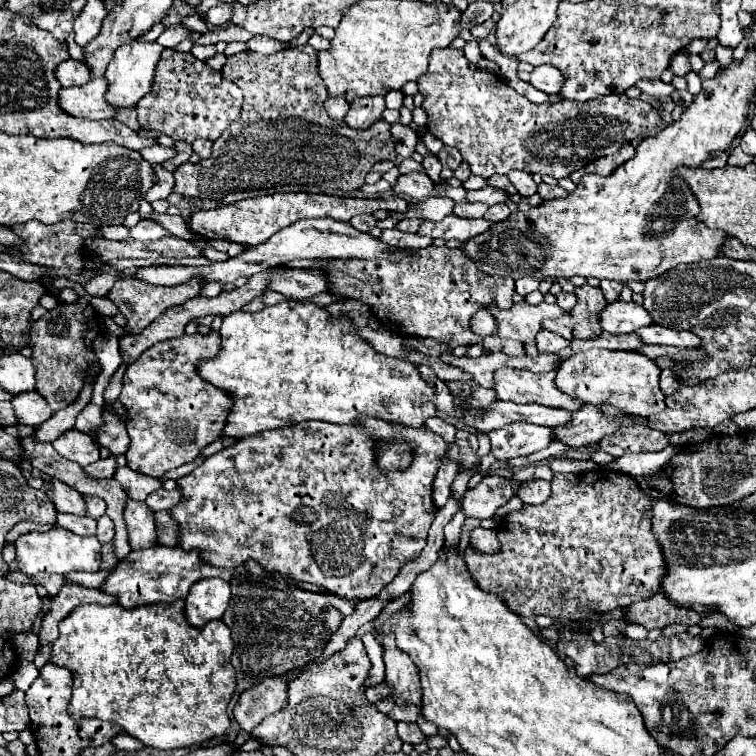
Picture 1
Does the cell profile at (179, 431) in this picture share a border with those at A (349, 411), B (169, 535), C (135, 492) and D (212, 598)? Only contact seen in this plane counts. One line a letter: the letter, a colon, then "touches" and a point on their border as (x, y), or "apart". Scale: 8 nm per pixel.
A: touches (214, 384)
B: apart
C: touches (141, 473)
D: apart

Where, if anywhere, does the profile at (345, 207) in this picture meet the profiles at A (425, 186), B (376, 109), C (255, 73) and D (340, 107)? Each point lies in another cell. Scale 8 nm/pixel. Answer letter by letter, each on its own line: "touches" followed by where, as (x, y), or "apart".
A: touches (401, 195)
B: apart
C: touches (278, 193)
D: apart

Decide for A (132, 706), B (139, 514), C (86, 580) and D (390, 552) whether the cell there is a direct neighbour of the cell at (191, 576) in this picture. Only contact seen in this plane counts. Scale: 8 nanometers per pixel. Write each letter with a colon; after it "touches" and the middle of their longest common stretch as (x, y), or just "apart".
A: touches (148, 604)
B: touches (143, 548)
C: touches (105, 579)
D: touches (205, 561)

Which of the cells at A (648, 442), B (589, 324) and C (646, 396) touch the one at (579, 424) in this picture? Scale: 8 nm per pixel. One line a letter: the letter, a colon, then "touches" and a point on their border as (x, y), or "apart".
A: touches (611, 433)
B: apart
C: touches (590, 404)

